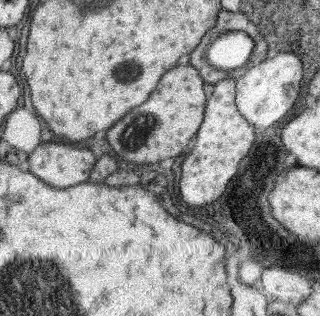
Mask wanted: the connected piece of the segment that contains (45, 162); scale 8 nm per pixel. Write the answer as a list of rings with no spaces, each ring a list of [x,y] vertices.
[[[39,143],[26,161],[28,170],[40,181],[60,188],[73,186],[87,180],[96,161],[93,148],[76,148],[63,143]]]

